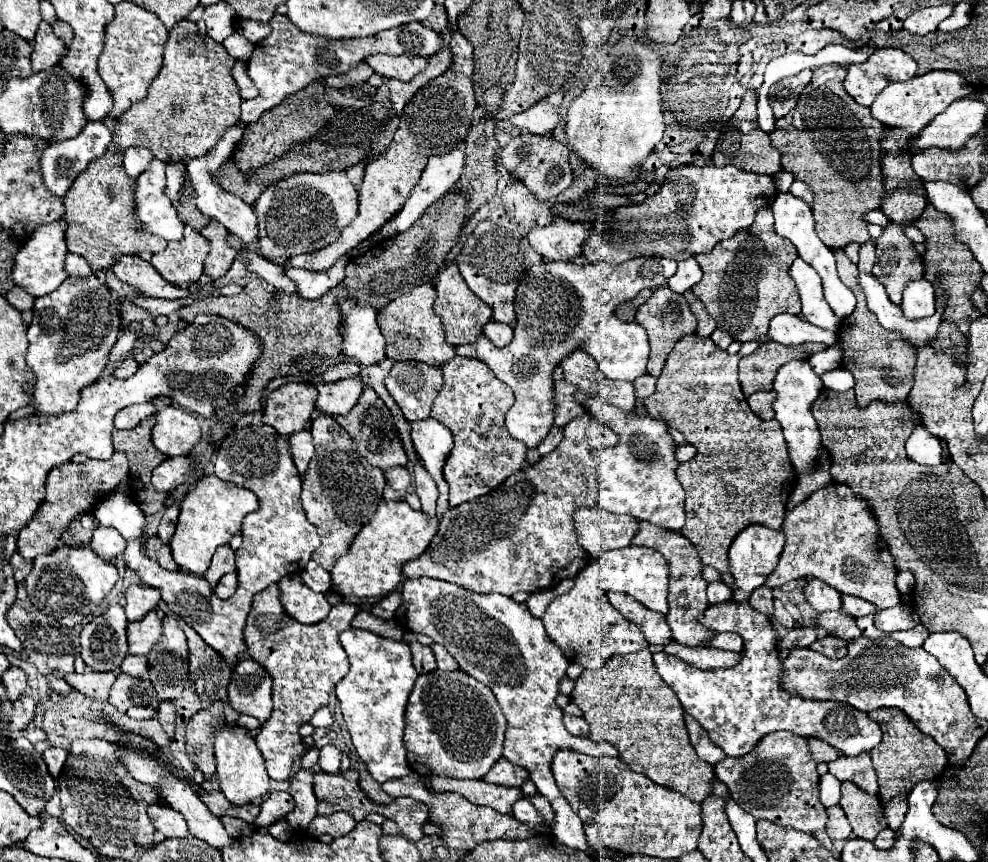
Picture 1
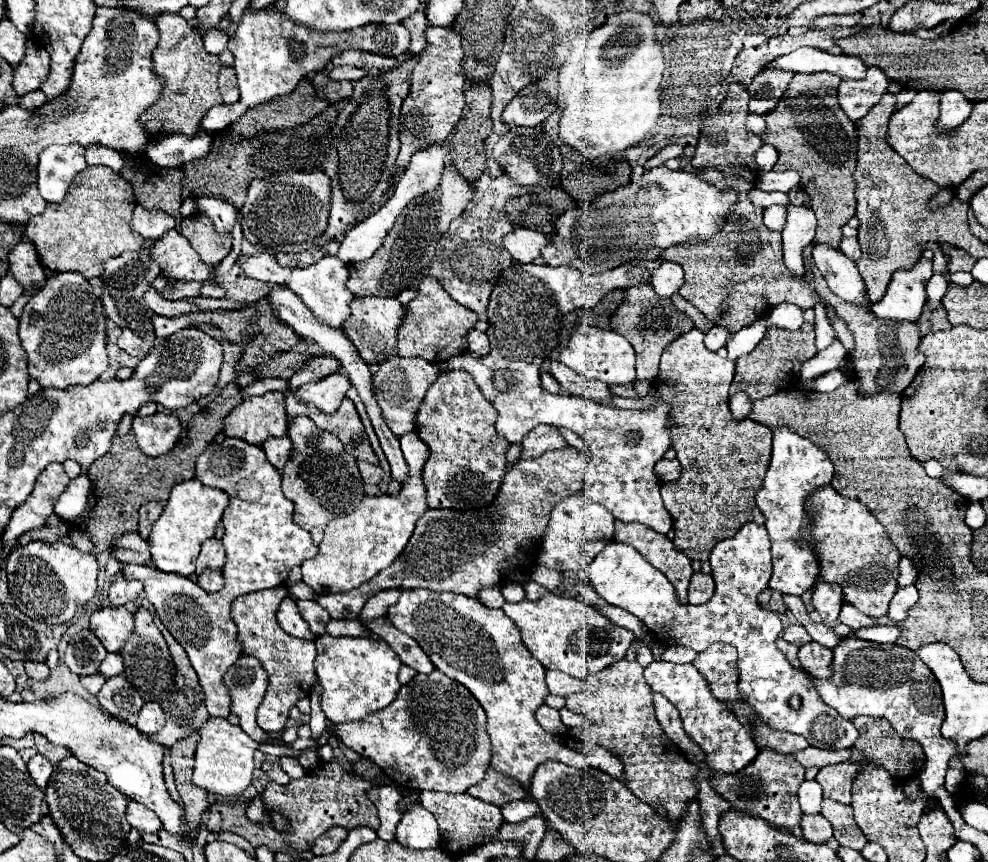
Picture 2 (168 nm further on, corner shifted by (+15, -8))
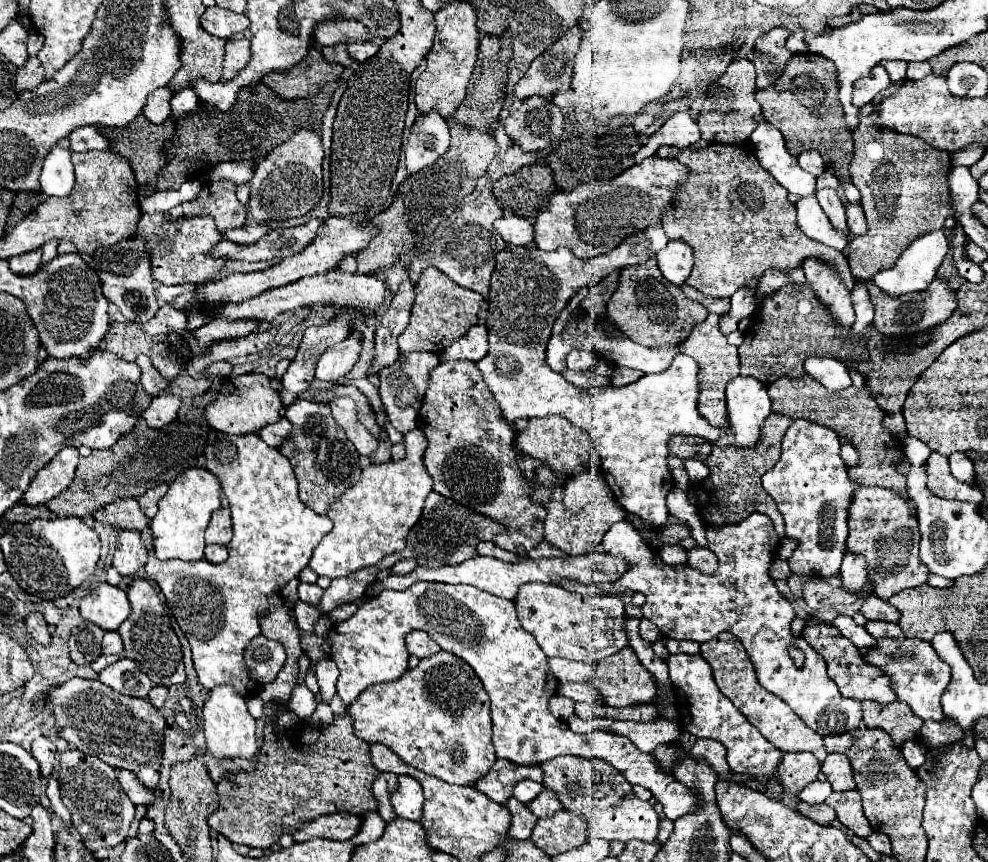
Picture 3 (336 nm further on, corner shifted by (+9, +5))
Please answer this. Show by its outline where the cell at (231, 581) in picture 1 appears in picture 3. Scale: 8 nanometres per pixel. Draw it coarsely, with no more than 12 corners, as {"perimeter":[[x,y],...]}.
{"perimeter":[[208,545],[204,559],[218,565],[228,559],[222,545]]}

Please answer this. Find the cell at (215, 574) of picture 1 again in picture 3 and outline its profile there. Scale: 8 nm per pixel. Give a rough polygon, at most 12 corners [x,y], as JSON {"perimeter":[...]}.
{"perimeter":[[214,511],[206,529],[206,545],[228,545],[230,511]]}

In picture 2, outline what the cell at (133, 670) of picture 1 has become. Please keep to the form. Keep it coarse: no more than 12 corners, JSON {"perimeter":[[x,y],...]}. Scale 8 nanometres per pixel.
{"perimeter":[[108,654],[100,664],[106,678],[122,674],[120,654]]}

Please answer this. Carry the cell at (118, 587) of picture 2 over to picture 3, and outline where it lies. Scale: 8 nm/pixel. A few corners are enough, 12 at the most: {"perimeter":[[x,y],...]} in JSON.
{"perimeter":[[120,531],[112,567],[136,577],[148,551],[138,531]]}

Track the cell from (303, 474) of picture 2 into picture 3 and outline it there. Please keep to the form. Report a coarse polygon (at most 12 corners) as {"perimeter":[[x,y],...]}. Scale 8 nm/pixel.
{"perimeter":[[298,399],[280,453],[302,503],[326,515],[362,477],[330,407]]}

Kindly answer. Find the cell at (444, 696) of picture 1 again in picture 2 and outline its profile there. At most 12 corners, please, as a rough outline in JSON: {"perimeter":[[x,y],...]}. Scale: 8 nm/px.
{"perimeter":[[440,670],[336,724],[410,790],[466,792],[490,766],[484,710]]}

